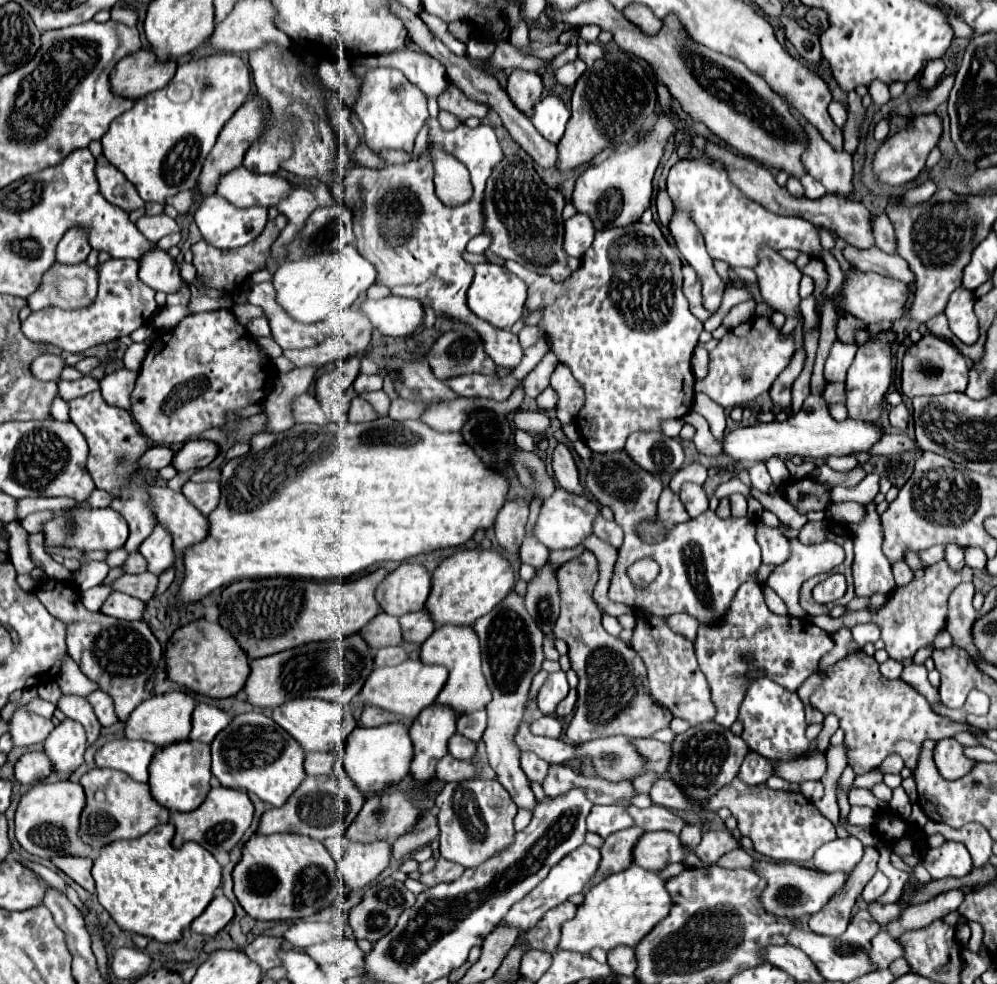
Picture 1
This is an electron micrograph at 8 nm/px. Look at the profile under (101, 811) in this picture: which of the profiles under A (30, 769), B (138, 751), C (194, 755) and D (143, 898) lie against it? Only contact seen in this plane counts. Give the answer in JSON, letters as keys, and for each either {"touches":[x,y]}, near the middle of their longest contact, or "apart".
{"A":"apart","B":{"touches":[123,772]},"C":{"touches":[155,799]},"D":{"touches":[131,838]}}

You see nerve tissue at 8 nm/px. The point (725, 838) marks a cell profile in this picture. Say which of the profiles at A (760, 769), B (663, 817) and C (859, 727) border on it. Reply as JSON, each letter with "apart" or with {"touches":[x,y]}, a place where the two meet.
{"A":"apart","B":"apart","C":"apart"}

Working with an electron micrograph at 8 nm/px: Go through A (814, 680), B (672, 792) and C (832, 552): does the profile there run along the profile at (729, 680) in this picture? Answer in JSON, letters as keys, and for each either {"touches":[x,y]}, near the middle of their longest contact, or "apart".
{"A":{"touches":[805,680]},"B":"apart","C":{"touches":[797,616]}}

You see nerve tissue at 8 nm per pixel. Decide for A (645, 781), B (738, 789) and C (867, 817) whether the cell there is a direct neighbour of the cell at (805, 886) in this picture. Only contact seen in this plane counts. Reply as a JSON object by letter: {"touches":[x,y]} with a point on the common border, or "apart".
{"A":"apart","B":{"touches":[788,861]},"C":"apart"}

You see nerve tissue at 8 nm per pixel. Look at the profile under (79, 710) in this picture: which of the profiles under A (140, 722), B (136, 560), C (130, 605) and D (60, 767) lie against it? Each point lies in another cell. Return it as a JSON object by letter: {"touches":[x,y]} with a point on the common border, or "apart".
{"A":"apart","B":"apart","C":"apart","D":{"touches":[79,726]}}

